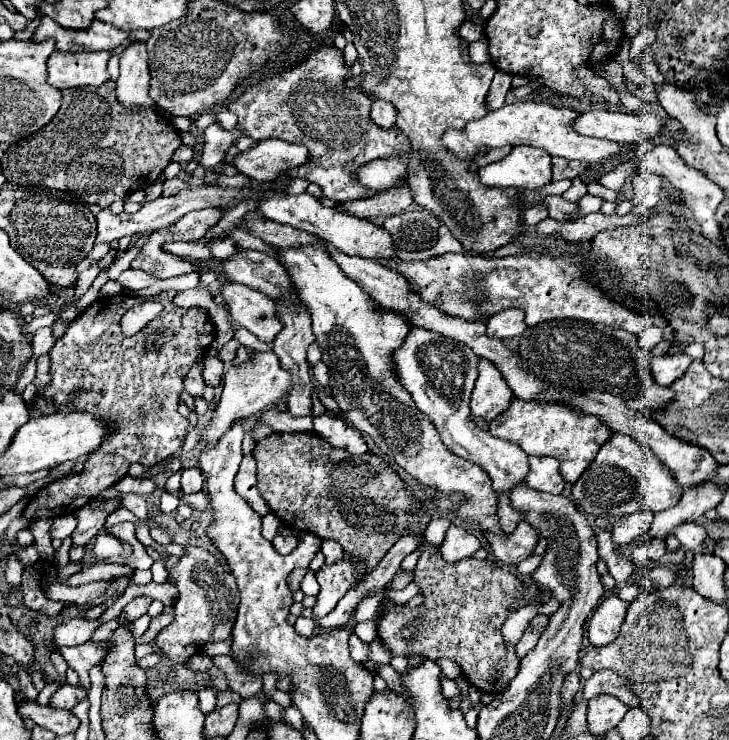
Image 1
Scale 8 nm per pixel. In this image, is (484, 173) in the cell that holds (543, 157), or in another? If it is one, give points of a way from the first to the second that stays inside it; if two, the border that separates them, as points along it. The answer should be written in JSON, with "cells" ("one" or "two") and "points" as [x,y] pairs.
{"cells":"one","points":[[515,168]]}

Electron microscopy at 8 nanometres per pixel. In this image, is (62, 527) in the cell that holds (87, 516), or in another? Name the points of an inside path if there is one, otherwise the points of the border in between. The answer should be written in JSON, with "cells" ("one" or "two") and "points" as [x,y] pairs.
{"cells":"two","points":[[71,537],[73,530],[75,530],[78,524],[77,517],[75,515]]}

